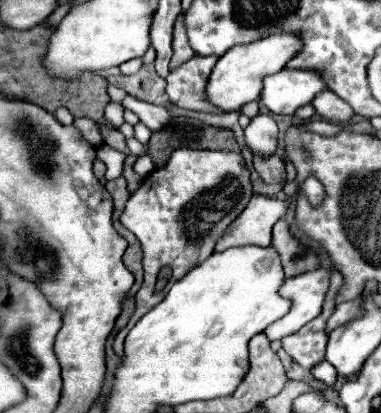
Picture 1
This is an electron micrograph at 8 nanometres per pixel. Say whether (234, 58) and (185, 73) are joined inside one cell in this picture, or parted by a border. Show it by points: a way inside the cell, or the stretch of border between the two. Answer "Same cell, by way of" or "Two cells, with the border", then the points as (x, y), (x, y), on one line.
Two cells, with the border (219, 57), (206, 82), (205, 97), (210, 104), (219, 108), (222, 112)

